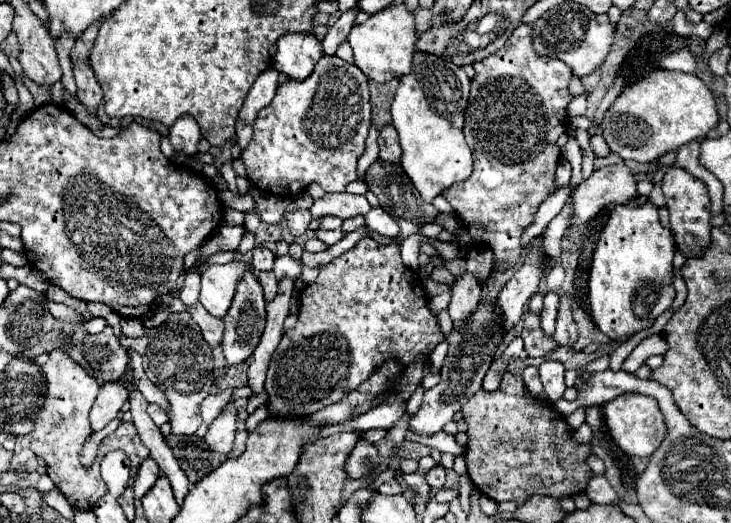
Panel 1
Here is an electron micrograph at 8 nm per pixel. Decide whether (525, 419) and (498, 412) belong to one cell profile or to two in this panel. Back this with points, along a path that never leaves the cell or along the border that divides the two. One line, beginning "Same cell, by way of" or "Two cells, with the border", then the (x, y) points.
Same cell, by way of (512, 415)

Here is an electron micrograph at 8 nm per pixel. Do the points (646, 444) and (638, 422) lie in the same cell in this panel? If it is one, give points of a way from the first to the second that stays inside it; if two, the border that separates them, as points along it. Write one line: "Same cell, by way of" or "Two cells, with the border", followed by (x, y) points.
Same cell, by way of (633, 435)

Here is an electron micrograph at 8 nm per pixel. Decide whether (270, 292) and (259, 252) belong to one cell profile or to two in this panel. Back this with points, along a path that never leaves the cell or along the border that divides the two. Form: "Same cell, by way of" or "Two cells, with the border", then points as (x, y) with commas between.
Two cells, with the border (253, 270), (258, 270), (261, 272), (272, 272)

